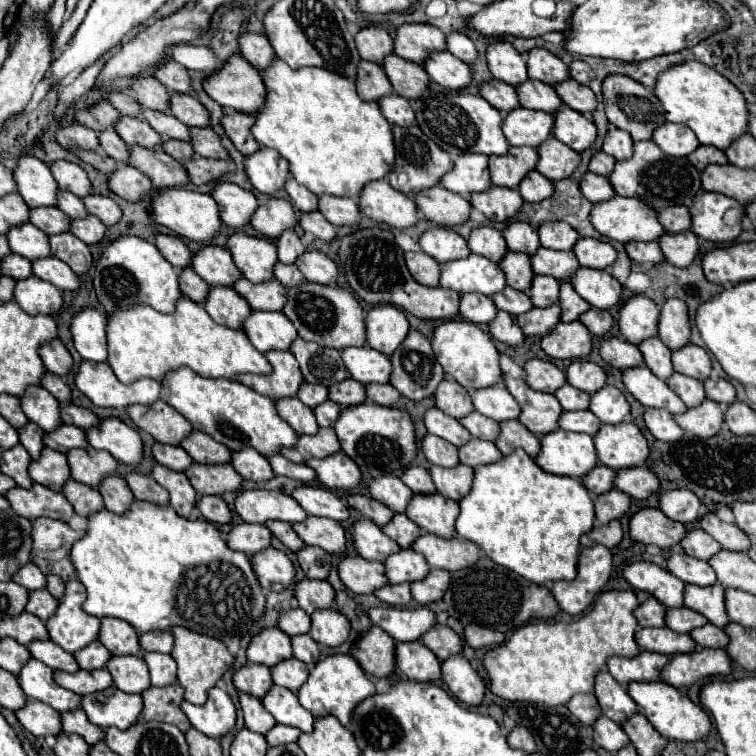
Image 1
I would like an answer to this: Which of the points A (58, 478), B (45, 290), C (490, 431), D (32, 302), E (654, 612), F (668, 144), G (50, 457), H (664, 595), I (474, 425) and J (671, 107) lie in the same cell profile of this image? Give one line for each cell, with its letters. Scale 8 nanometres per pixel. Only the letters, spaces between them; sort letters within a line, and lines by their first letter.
A G
B D
C I
E
F
H
J

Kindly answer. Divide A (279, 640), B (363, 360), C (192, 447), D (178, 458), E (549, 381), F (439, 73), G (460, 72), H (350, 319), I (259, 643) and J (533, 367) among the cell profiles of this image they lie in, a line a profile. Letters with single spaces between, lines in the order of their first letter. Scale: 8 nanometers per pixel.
A I
B
C
D
E J
F G
H

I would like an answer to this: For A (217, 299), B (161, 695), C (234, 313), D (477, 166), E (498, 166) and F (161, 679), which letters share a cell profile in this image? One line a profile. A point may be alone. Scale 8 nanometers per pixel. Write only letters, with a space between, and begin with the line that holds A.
A C
B
D
E
F

